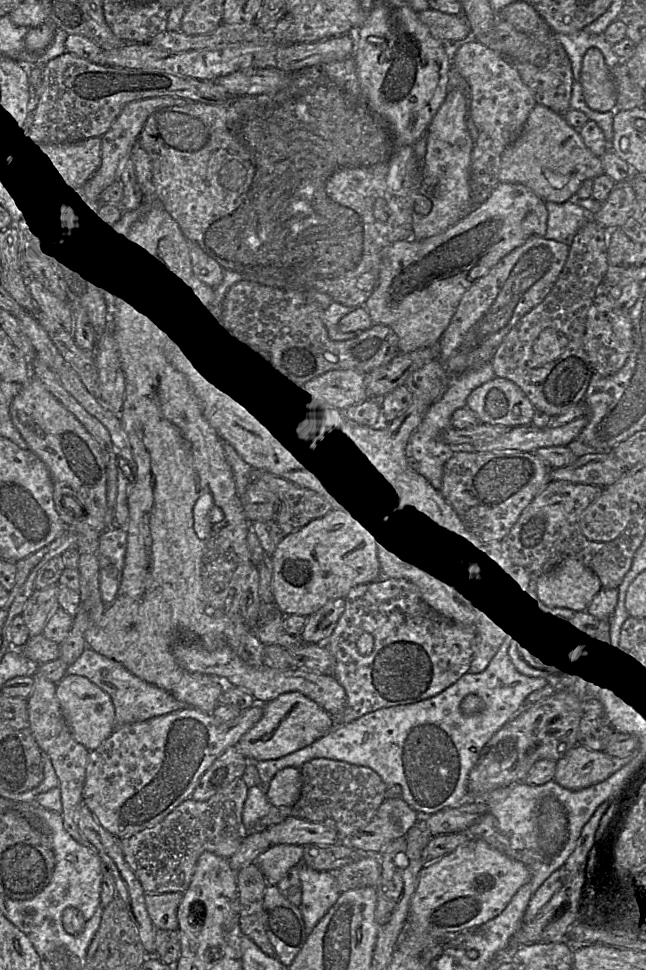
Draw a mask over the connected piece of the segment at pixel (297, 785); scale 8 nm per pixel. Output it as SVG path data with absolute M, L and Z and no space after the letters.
M286 767L279 770L271 779L265 795L271 806L289 810L298 800L301 786L300 769Z

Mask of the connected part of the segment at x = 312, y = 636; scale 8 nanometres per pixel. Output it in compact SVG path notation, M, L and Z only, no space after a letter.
M335 599L307 617L300 634L303 643L323 644L333 633L345 610L345 599Z

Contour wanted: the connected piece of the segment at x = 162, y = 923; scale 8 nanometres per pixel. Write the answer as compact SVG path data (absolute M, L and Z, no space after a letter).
M146 893L149 917L157 930L178 930L177 910L183 893Z

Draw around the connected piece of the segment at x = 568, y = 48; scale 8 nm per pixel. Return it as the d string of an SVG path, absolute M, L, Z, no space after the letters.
M585 30L573 34L553 34L569 57L574 81L579 82L584 55L592 48L596 48L601 52L605 64L610 69L619 64L618 58L612 51L612 45L605 40L603 35L593 35Z

